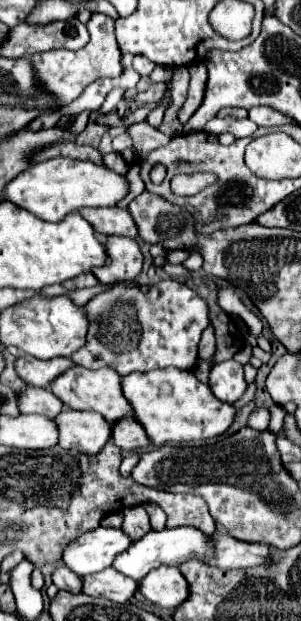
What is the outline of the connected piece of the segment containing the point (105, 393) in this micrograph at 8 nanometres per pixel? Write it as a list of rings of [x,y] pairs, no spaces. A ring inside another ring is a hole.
[[[72,365],[70,371],[64,371],[64,375],[58,375],[50,383],[50,391],[56,397],[60,397],[66,407],[78,409],[78,411],[96,411],[104,419],[108,419],[108,423],[114,423],[114,421],[122,419],[124,415],[132,415],[132,407],[122,395],[120,381],[122,381],[122,377],[116,371],[112,371],[110,367],[92,371],[92,369],[86,369],[80,365]]]

